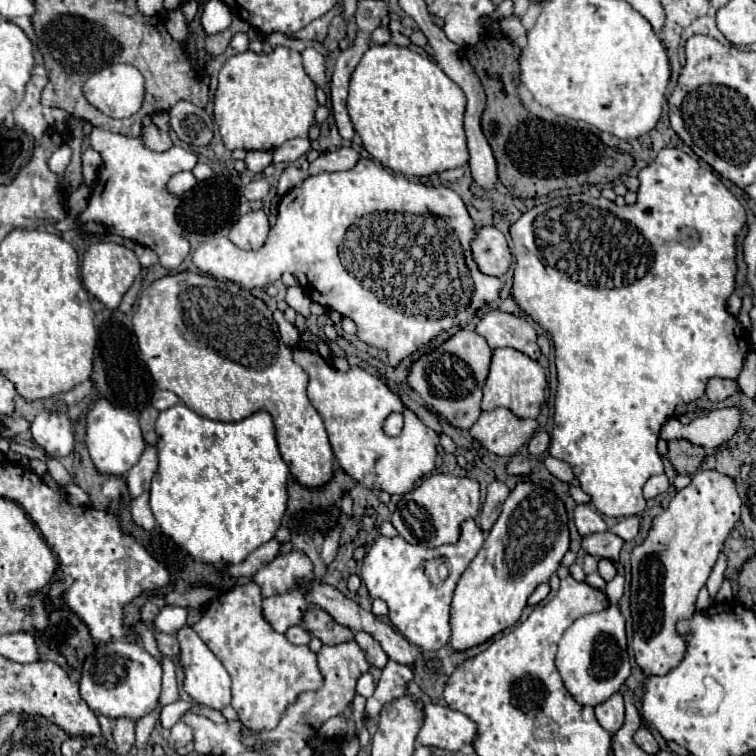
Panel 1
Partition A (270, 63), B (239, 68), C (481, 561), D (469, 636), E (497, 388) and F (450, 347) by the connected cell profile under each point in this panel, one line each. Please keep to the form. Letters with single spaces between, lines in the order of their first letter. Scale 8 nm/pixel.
A B
C D
E
F

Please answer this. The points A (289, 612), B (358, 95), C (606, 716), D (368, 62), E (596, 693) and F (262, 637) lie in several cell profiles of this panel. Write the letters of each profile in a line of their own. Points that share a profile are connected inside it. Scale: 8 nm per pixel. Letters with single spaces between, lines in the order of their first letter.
A
B D
C
E
F

